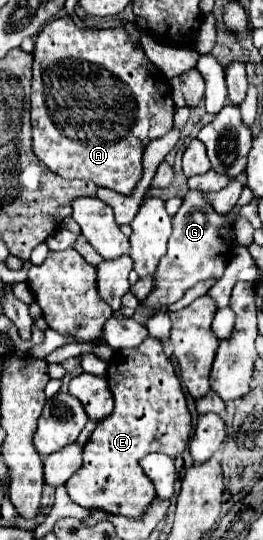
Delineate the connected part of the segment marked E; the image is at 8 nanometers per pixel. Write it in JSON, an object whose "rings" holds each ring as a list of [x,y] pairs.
{"rings":[[[152,336],[138,348],[114,352],[106,380],[116,400],[114,412],[96,424],[96,430],[84,446],[84,464],[66,482],[66,490],[80,506],[96,506],[108,514],[140,520],[148,504],[156,498],[154,484],[140,466],[142,456],[150,452],[180,456],[190,439],[192,419],[174,366],[166,358],[162,342]]]}

